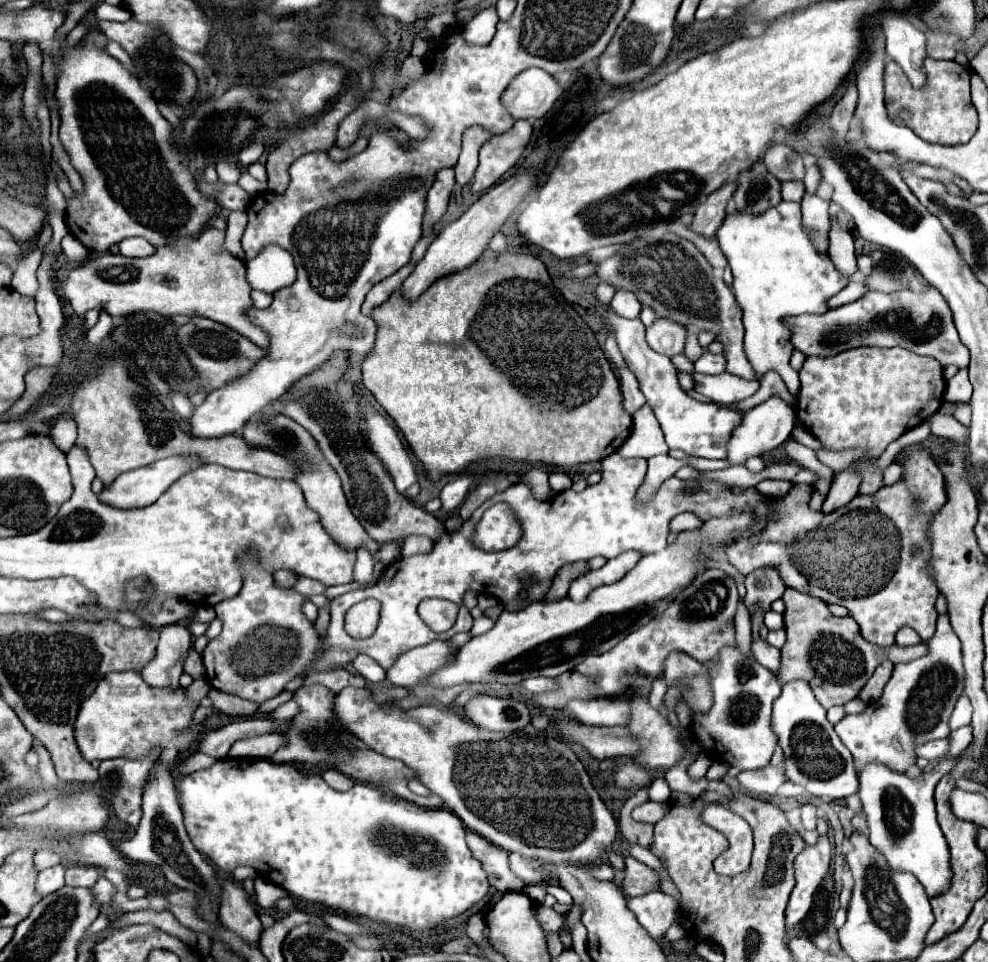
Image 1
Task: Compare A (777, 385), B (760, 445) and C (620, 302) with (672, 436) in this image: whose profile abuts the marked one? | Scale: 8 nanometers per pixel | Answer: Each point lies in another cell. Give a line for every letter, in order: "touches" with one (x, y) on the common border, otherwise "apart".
A: touches (737, 410)
B: touches (731, 434)
C: touches (622, 316)

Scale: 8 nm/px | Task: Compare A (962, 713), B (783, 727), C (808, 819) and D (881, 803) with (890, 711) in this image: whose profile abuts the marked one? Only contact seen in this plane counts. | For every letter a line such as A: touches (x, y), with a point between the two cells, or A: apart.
A: touches (952, 711)
B: touches (846, 748)
C: apart
D: touches (883, 765)

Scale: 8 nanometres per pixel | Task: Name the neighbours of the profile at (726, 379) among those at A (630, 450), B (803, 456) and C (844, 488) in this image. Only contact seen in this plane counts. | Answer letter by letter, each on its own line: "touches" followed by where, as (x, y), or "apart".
A: apart
B: apart
C: apart

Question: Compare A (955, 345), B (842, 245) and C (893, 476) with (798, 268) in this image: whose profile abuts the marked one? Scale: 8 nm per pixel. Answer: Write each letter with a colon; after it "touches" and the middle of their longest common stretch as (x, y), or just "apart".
A: touches (796, 315)
B: touches (837, 269)
C: apart

